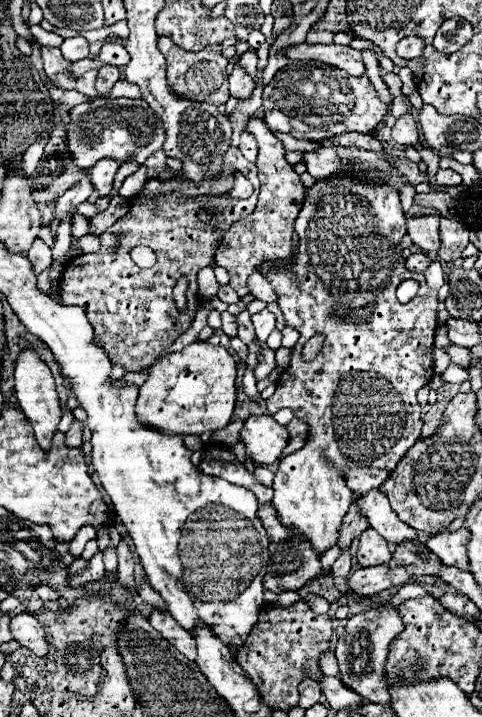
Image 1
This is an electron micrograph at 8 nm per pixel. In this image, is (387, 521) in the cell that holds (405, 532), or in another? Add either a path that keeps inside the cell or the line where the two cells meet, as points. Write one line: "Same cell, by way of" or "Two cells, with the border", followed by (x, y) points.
Same cell, by way of (392, 533)

